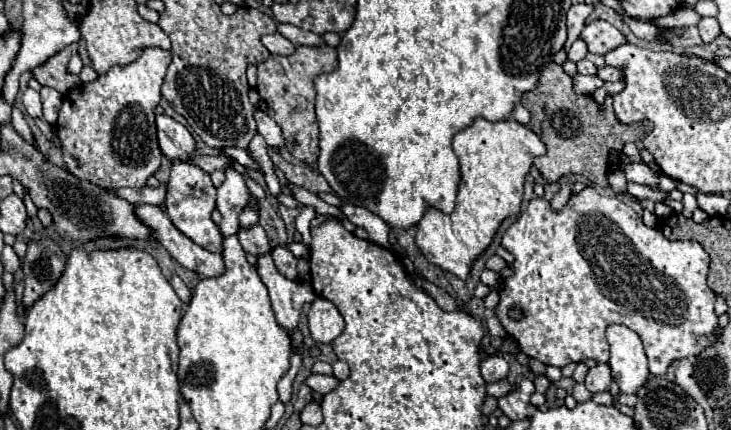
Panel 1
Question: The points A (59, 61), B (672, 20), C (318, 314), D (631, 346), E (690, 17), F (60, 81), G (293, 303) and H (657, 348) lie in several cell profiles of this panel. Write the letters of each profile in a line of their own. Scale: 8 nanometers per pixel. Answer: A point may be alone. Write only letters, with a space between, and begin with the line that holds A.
A F
B E
C
D
G
H

